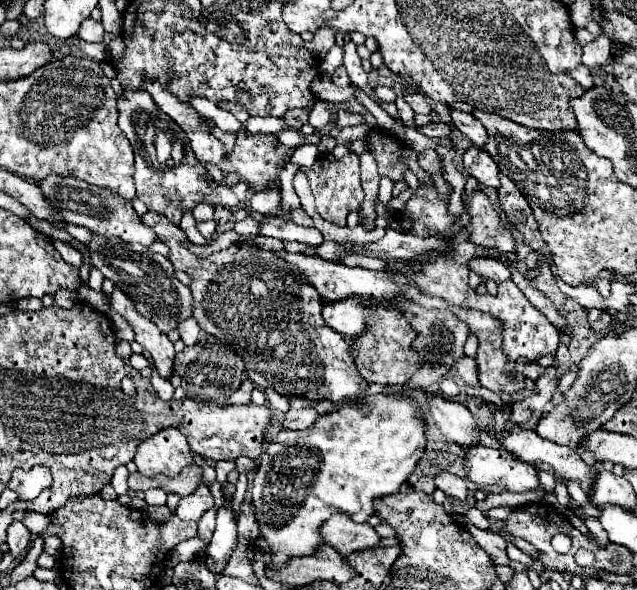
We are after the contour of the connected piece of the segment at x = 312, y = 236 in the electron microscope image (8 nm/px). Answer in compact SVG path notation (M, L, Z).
M264 216L264 220L258 224L260 234L272 236L278 240L296 240L296 242L306 242L306 244L322 244L324 238L316 228L302 228L286 218L280 216Z

